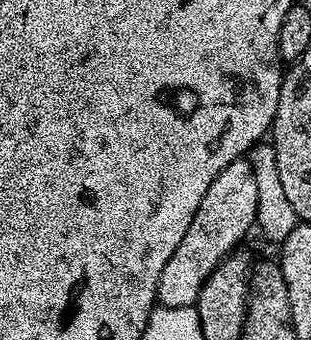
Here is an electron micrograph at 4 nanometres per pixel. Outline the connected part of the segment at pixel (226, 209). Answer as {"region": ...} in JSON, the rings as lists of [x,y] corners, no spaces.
{"region":[[[246,158],[230,162],[230,166],[210,182],[210,190],[202,197],[198,214],[194,214],[194,222],[190,222],[190,230],[186,230],[178,250],[170,254],[170,262],[162,266],[156,283],[157,301],[165,308],[195,305],[206,278],[210,278],[216,267],[243,245],[240,243],[251,228],[253,231],[257,210],[258,181],[254,179],[252,163]]]}

